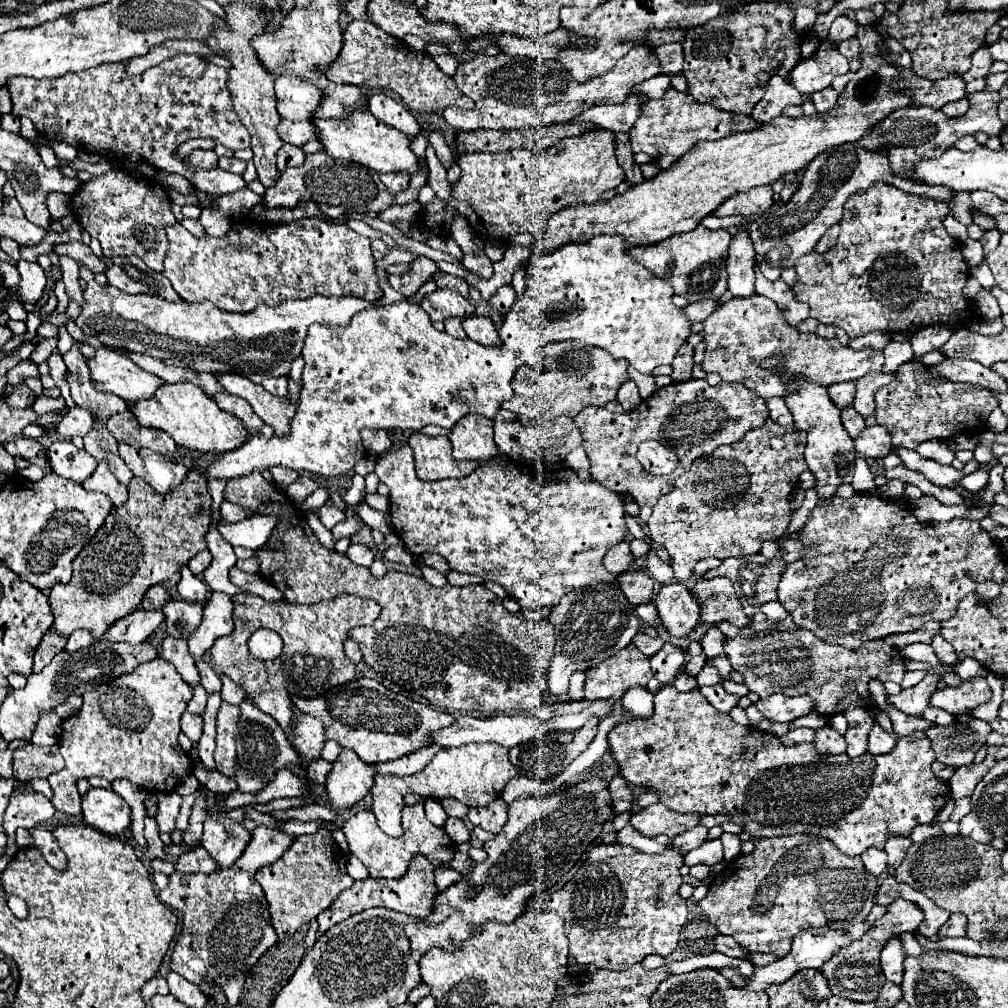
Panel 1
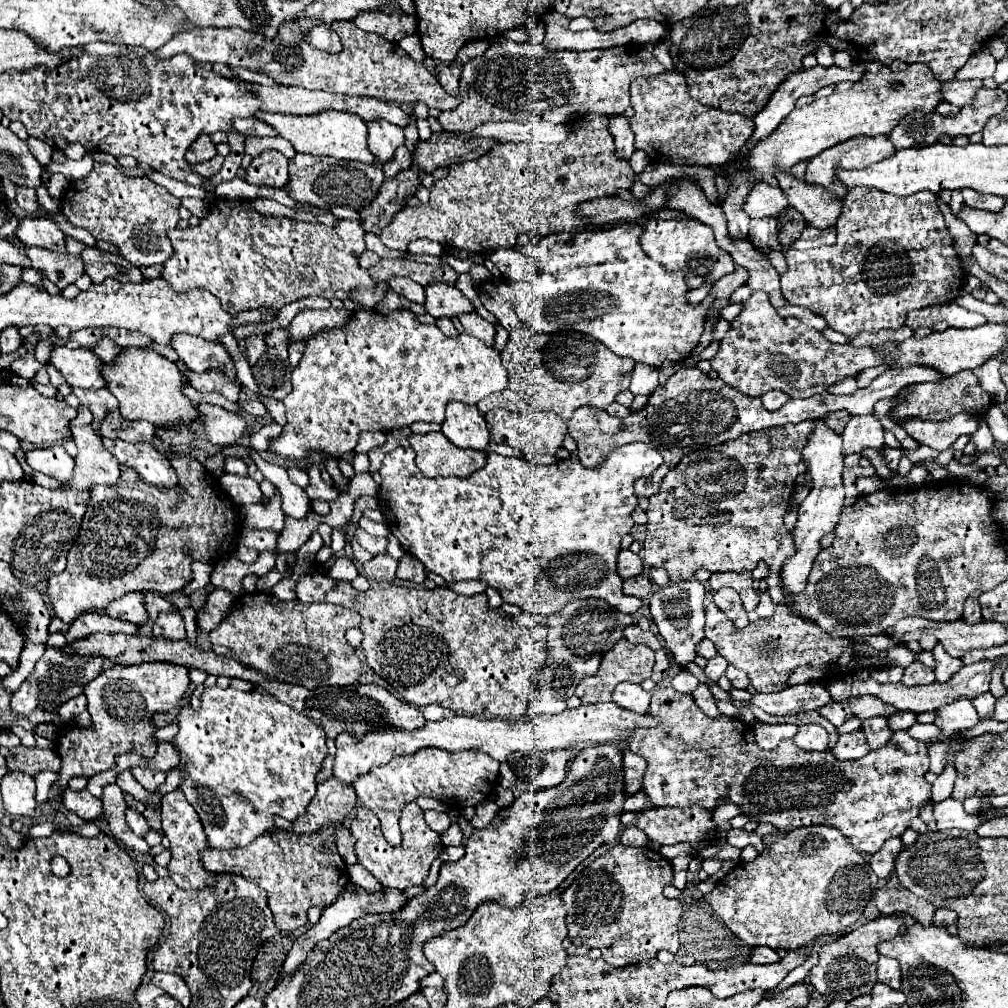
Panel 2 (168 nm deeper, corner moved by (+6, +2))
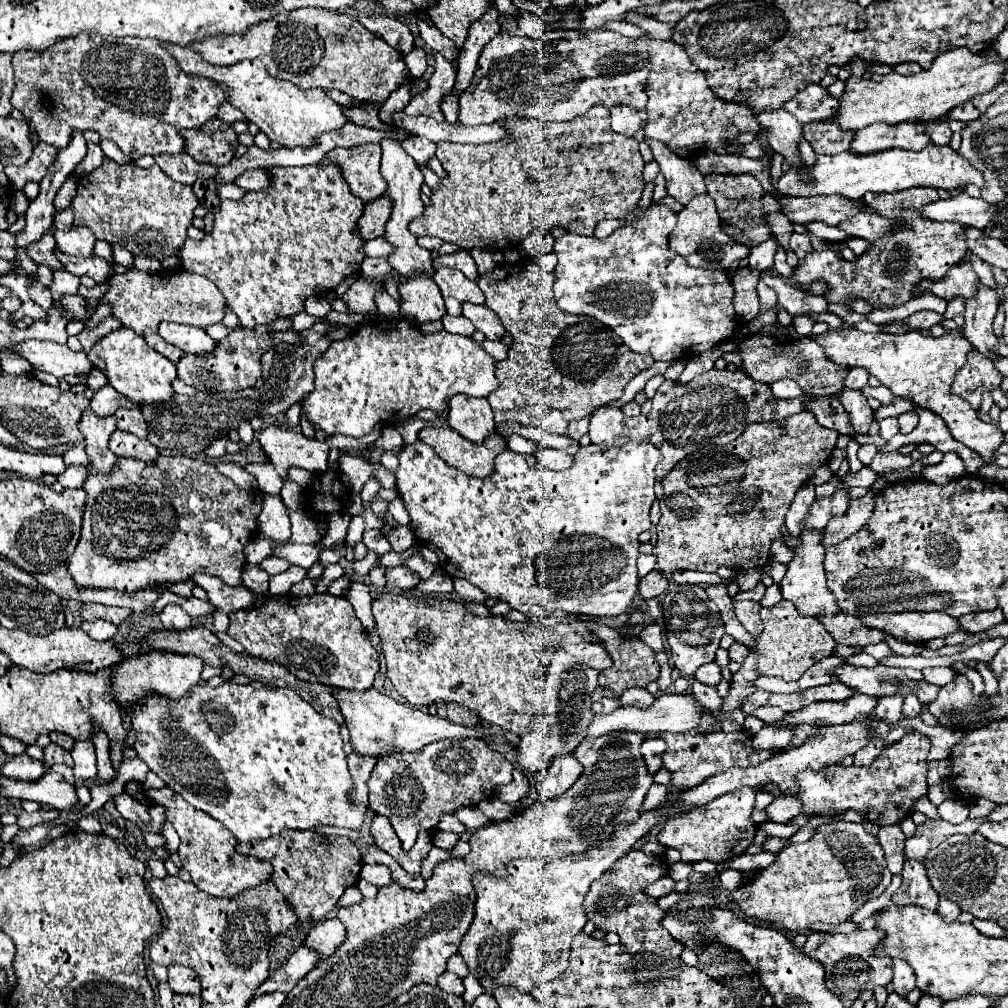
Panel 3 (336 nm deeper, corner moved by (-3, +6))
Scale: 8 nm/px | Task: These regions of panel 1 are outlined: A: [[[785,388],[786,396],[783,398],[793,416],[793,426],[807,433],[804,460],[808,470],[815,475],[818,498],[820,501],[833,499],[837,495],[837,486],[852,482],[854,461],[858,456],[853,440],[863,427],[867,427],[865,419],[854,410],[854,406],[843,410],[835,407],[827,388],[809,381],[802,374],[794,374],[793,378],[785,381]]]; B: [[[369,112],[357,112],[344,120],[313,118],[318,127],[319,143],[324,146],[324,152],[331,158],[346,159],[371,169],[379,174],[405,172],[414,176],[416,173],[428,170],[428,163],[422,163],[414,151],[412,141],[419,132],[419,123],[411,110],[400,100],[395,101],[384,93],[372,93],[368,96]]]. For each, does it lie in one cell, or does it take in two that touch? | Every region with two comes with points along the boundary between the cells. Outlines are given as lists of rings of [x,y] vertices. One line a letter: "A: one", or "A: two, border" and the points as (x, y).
A: two, border (841, 410), (841, 424), (852, 440)
B: two, border (368, 112), (380, 121), (393, 126), (413, 138)

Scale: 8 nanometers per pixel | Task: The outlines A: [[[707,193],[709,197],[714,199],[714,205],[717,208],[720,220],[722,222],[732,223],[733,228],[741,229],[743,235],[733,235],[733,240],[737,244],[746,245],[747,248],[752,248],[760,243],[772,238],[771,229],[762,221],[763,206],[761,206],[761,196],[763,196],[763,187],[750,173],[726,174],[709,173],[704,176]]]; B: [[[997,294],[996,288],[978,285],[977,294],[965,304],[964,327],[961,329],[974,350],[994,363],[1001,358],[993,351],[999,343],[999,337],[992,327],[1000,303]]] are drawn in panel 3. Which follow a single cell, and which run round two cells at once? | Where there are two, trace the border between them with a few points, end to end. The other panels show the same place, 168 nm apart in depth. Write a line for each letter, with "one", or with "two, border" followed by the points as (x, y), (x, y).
A: one
B: one

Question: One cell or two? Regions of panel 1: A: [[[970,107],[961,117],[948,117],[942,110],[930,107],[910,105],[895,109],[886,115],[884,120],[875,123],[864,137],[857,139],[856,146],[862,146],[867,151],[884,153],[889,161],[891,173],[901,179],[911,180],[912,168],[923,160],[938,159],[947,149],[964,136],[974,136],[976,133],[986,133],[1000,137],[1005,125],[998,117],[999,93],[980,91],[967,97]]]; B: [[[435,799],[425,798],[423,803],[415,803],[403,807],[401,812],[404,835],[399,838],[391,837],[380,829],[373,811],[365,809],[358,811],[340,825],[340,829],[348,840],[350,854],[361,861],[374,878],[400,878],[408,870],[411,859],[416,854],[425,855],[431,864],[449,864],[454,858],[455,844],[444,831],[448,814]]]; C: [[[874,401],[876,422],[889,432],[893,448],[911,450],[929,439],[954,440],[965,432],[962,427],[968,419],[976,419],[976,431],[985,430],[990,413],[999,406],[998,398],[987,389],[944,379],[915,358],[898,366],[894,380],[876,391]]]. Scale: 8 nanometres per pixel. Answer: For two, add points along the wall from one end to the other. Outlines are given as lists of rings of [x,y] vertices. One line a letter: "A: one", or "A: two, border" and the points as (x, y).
A: one
B: two, border (423, 803), (425, 816), (434, 825), (442, 827)
C: one

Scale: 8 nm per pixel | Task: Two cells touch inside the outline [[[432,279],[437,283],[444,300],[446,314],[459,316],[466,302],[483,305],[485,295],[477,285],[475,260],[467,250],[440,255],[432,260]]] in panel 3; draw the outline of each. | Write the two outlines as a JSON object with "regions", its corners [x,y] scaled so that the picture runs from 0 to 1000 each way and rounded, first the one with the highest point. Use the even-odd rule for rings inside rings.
{"regions":[[[[453,248],[451,251],[437,253],[437,255],[429,258],[430,271],[433,271],[434,267],[438,265],[455,268],[466,278],[473,278],[474,276],[471,258],[463,248]]],[[[438,265],[429,273],[434,281],[440,298],[442,312],[455,313],[458,312],[458,303],[462,300],[479,303],[481,293],[473,283],[473,278],[466,278],[455,268]]]]}

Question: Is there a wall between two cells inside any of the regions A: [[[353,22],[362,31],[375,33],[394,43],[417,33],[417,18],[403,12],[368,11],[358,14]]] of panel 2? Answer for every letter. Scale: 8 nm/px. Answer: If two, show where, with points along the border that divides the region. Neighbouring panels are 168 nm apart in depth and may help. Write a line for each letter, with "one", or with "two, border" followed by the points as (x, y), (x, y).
A: one

